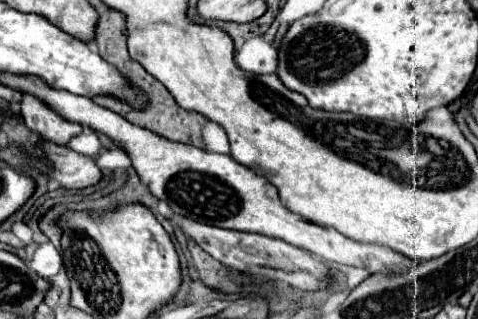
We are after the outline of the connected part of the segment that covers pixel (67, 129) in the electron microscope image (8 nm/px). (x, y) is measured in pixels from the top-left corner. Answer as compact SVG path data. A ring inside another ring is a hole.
M31 95L23 97L21 115L27 129L37 133L41 139L57 143L57 145L67 145L71 137L83 131L83 127L55 115L55 111L51 111L45 103L39 103L39 99Z

